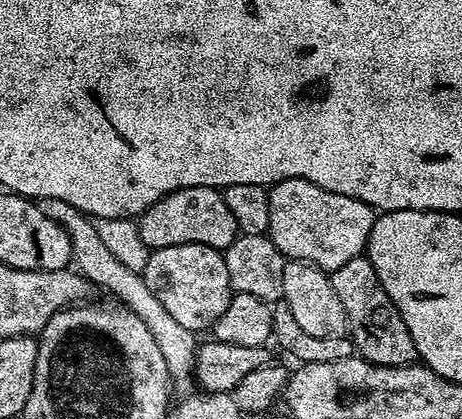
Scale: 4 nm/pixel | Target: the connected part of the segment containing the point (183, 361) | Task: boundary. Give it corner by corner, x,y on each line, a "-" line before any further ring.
40,198
37,199
37,203
40,212
44,212
48,220
60,223
64,232
68,232
68,240
72,244
72,262
78,273
90,283
91,287
107,286
118,297
115,299
121,305
136,312
136,316
140,316
140,320
148,324
148,332
152,332
152,337
156,340
161,355
164,356
164,364
168,366
168,372
175,383
191,381
194,373
194,356
200,345
199,339
194,339
197,338
195,331
184,328
184,324
179,324
166,311
164,304
160,304
160,300
152,296
152,288
148,288
142,274
132,272
130,268
120,264
116,256
112,256
104,240
100,240
100,236
97,235
94,222
87,215
81,214
79,210
72,208
72,204
67,204
64,200

